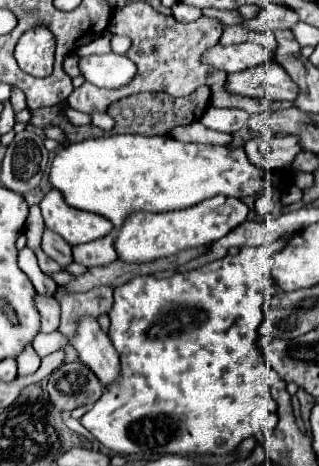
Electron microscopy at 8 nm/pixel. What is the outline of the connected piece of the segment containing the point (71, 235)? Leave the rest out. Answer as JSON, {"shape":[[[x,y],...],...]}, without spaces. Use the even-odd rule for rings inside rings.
{"shape":[[[54,188],[42,198],[40,208],[46,228],[60,234],[72,246],[102,238],[114,228],[110,220],[106,220],[100,214],[84,212],[68,206],[66,200],[62,200],[62,192]]]}

